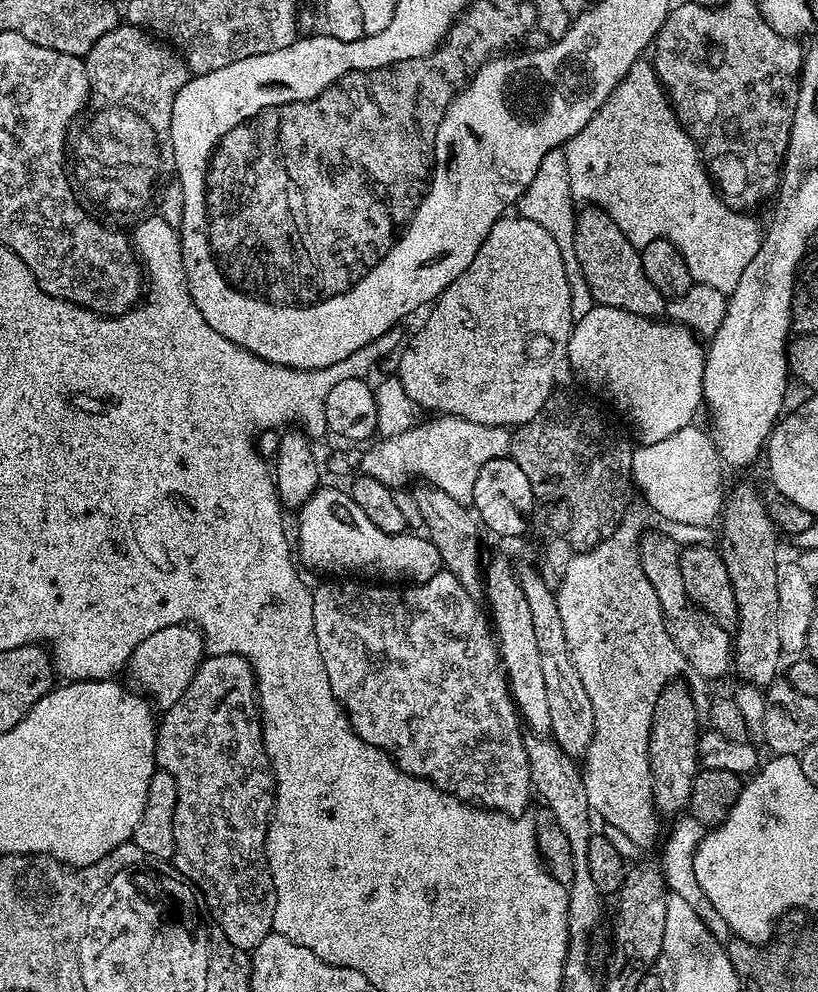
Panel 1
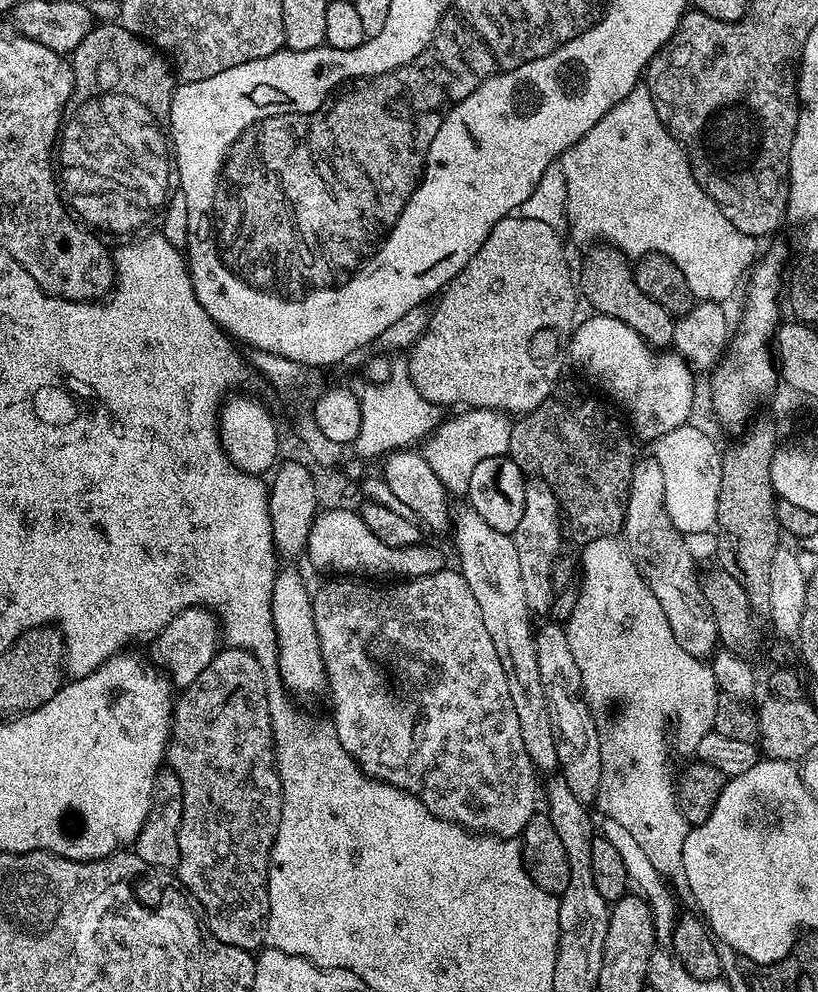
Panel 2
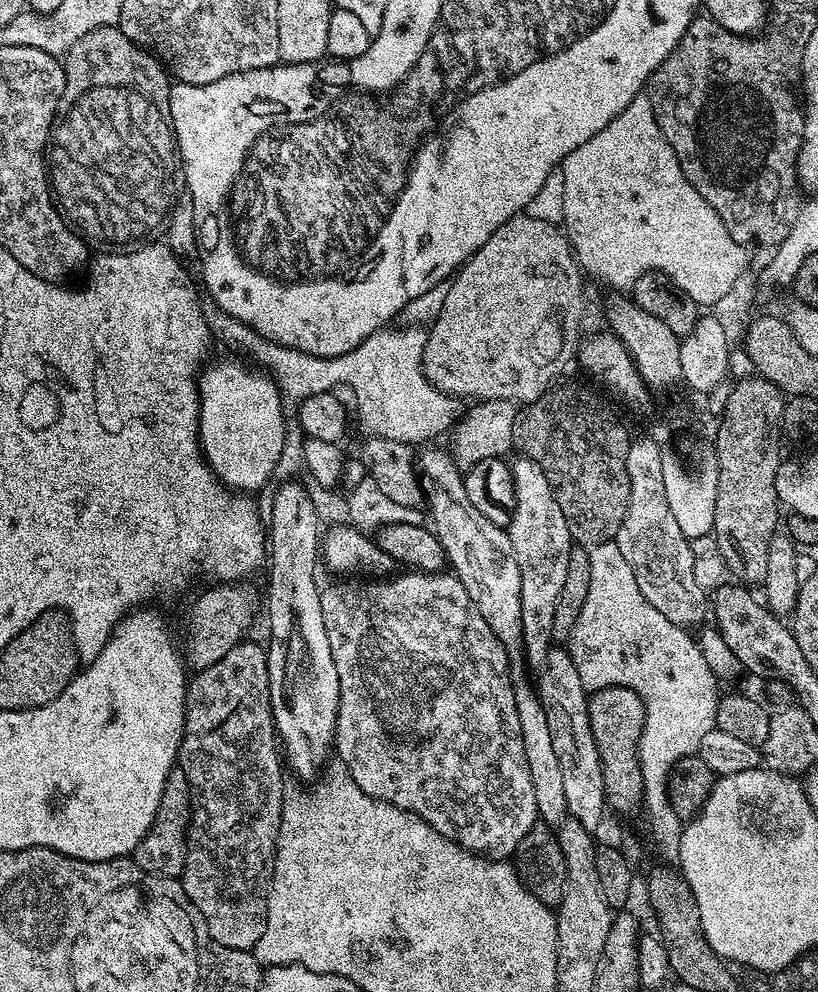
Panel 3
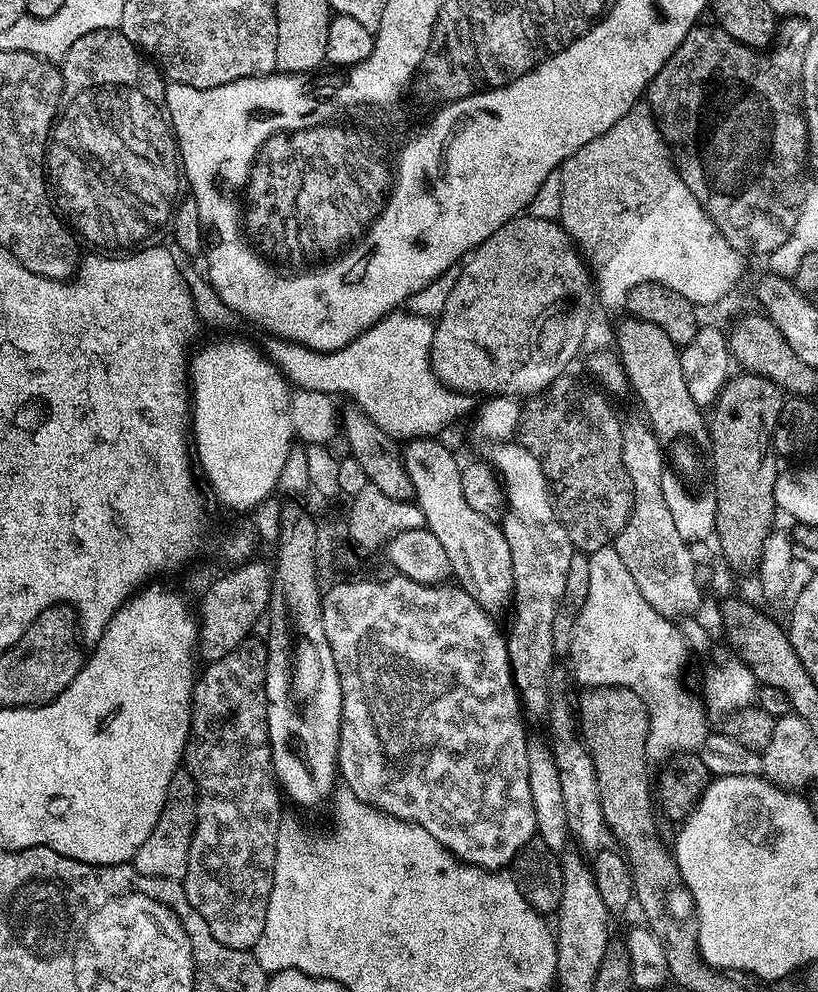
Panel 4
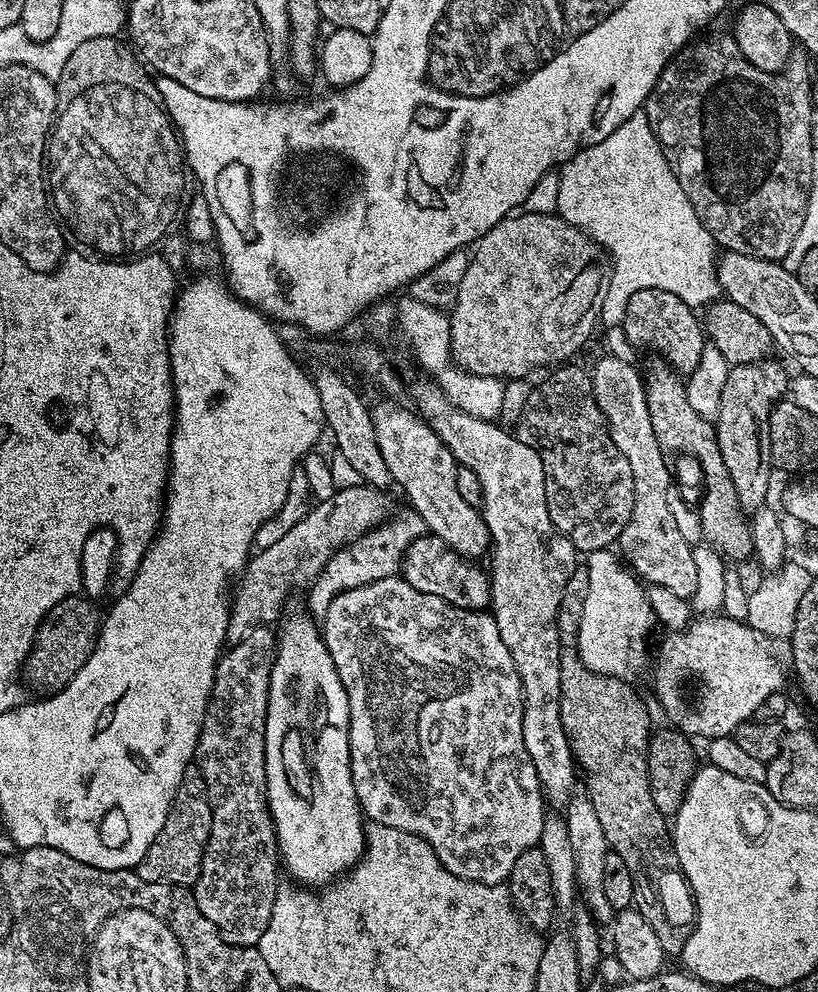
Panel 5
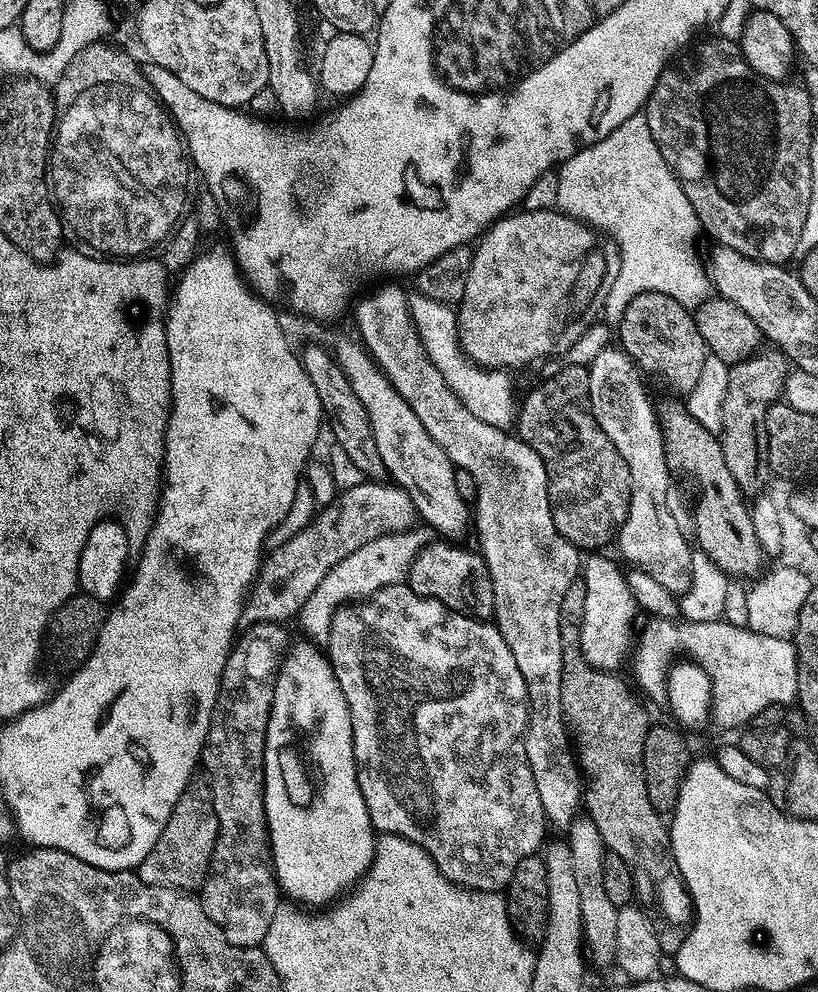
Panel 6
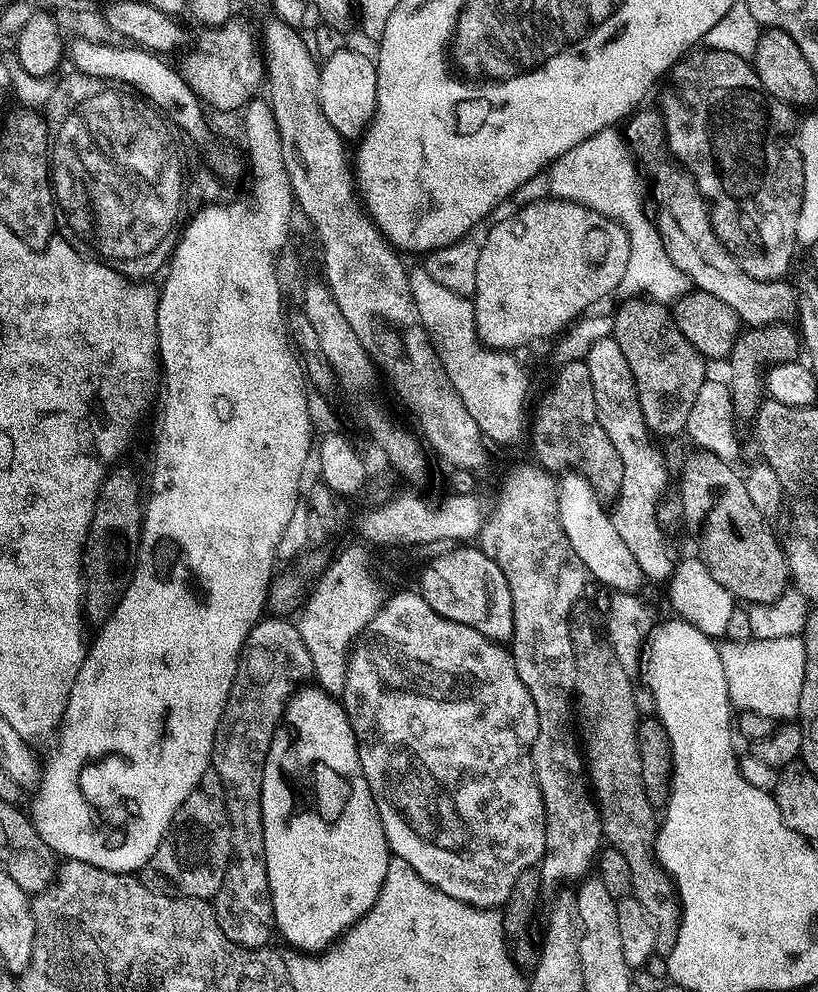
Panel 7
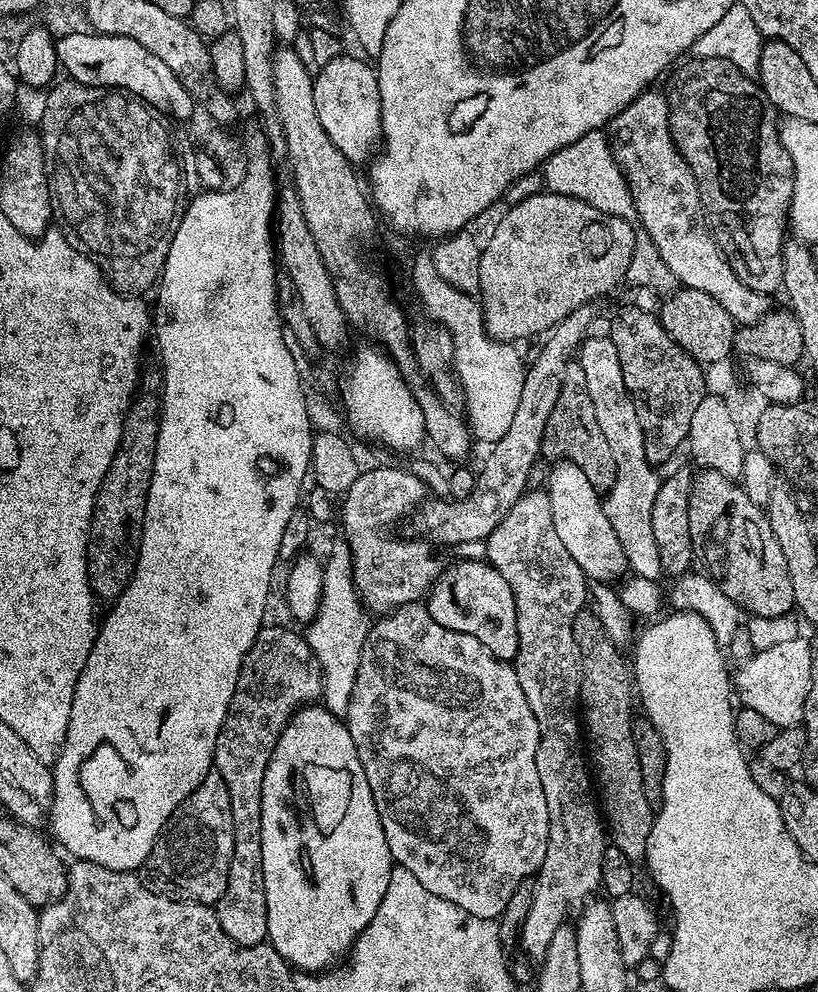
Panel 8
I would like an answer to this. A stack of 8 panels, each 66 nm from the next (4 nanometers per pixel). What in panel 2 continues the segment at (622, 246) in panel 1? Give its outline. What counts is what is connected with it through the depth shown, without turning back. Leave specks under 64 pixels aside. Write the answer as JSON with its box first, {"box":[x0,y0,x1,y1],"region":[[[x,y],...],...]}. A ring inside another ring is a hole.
{"box":[578,246,676,350],"region":[[[596,246],[584,260],[584,269],[578,272],[578,288],[588,299],[593,313],[618,318],[626,322],[653,349],[664,350],[674,341],[676,320],[673,313],[666,311],[638,288],[633,265],[629,257],[611,246]]]}

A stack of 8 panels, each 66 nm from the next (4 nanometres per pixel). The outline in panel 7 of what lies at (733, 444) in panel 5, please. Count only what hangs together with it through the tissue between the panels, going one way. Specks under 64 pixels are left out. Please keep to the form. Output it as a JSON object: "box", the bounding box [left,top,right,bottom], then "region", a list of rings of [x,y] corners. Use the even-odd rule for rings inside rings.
{"box":[726,323,801,417],"region":[[[783,323],[768,325],[765,328],[748,328],[741,331],[740,335],[737,336],[731,354],[726,357],[726,365],[728,364],[726,383],[732,395],[732,410],[737,417],[755,417],[766,392],[765,376],[767,369],[774,364],[785,364],[791,360],[796,360],[801,355],[801,337],[793,329],[792,332]]]}

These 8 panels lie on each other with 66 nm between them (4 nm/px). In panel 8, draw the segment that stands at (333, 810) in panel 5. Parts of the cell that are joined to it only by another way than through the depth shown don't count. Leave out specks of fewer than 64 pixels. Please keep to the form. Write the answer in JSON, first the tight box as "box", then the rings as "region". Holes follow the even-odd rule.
{"box":[262,706,394,974],"region":[[[301,706],[296,709],[290,723],[284,727],[274,746],[266,778],[262,778],[262,870],[268,882],[269,916],[272,935],[275,936],[277,945],[275,951],[280,956],[290,956],[297,964],[301,964],[305,974],[320,974],[329,966],[335,965],[337,963],[335,960],[343,952],[345,955],[351,949],[359,938],[360,931],[374,918],[382,902],[382,894],[386,894],[394,861],[390,854],[390,846],[386,842],[386,830],[382,830],[382,818],[378,818],[378,806],[374,802],[370,782],[366,782],[366,770],[362,770],[362,762],[358,758],[354,738],[350,738],[347,723],[328,708],[312,707],[316,706]]]}

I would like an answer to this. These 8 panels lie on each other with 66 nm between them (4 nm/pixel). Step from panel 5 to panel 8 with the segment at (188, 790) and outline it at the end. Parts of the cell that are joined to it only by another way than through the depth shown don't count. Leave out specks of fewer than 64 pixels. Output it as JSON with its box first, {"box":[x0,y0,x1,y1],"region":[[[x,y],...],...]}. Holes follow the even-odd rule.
{"box":[146,771,234,900],"region":[[[211,771],[202,778],[202,782],[183,800],[168,819],[168,825],[156,839],[152,853],[146,861],[146,869],[157,876],[177,897],[189,900],[191,896],[200,900],[215,900],[221,888],[224,888],[225,873],[230,871],[230,862],[234,858],[234,814],[230,808],[230,790],[218,771]]]}

